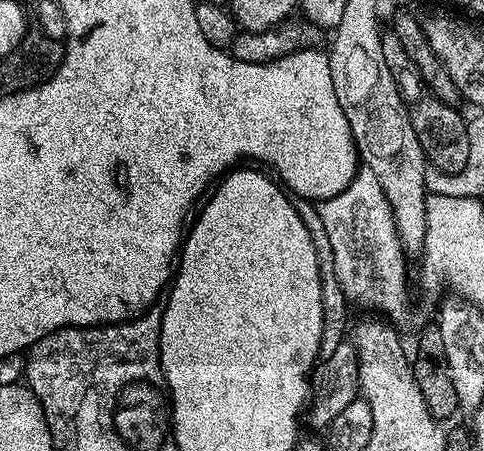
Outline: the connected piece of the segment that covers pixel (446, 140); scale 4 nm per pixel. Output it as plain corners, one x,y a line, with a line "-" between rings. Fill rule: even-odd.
392,31
382,32
383,59
387,59
387,67
391,67
391,75
395,79
397,89
401,92
401,98
405,100
405,106
409,109
411,127
415,127
415,135
419,139
419,147
423,147
426,162
433,165
444,175
458,173
467,163
467,121
460,117
454,106
443,103
423,83
423,79
417,73
413,65
411,55
407,55
403,43
399,43
399,35

